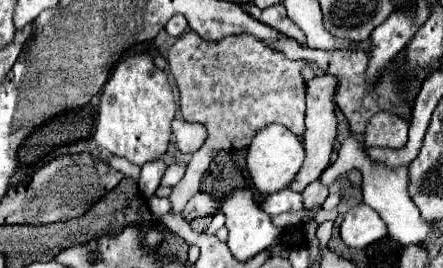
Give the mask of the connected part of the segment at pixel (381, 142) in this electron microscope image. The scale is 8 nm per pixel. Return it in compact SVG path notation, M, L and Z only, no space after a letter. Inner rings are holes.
M379 112L375 114L363 134L363 146L365 148L401 148L407 142L407 130L409 122L401 116L395 116L391 112Z

